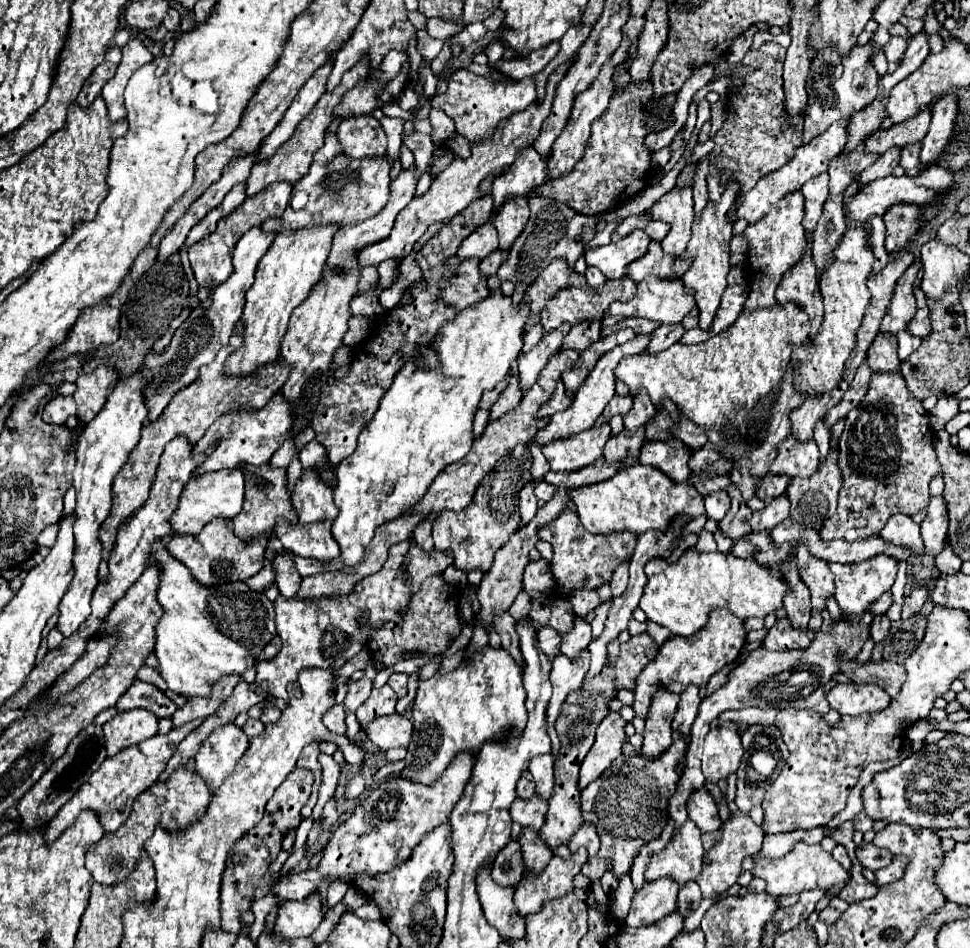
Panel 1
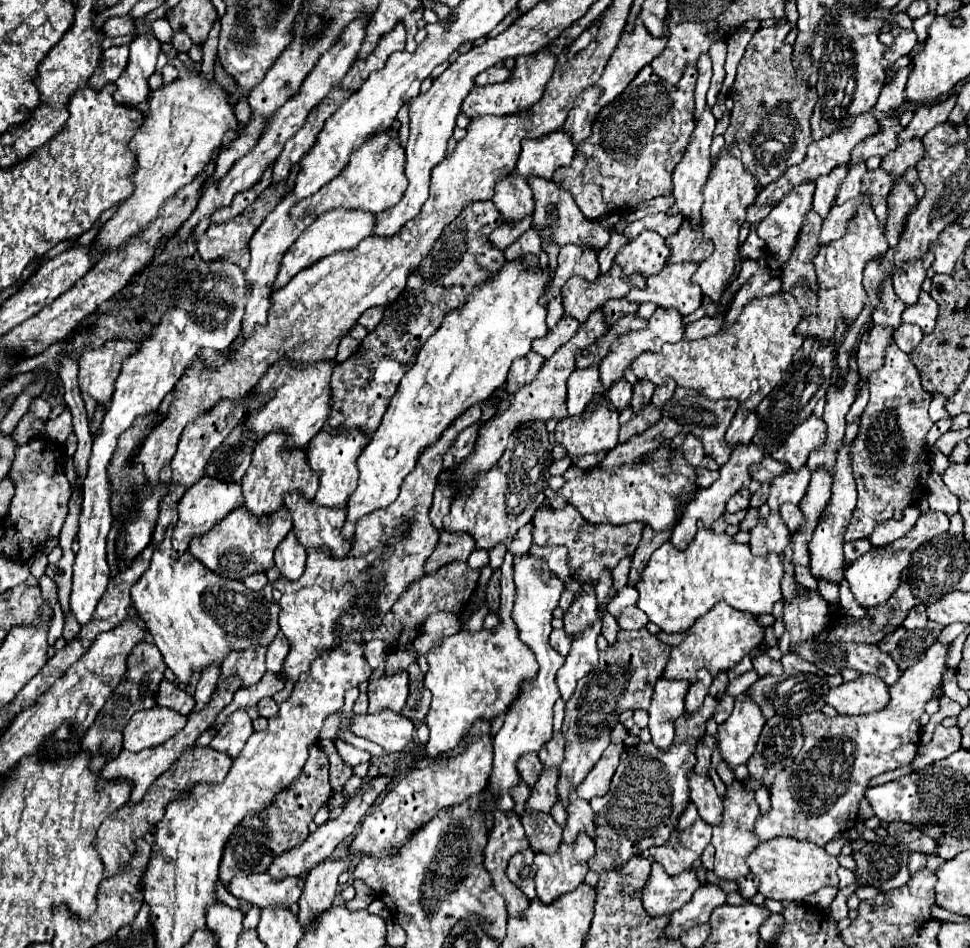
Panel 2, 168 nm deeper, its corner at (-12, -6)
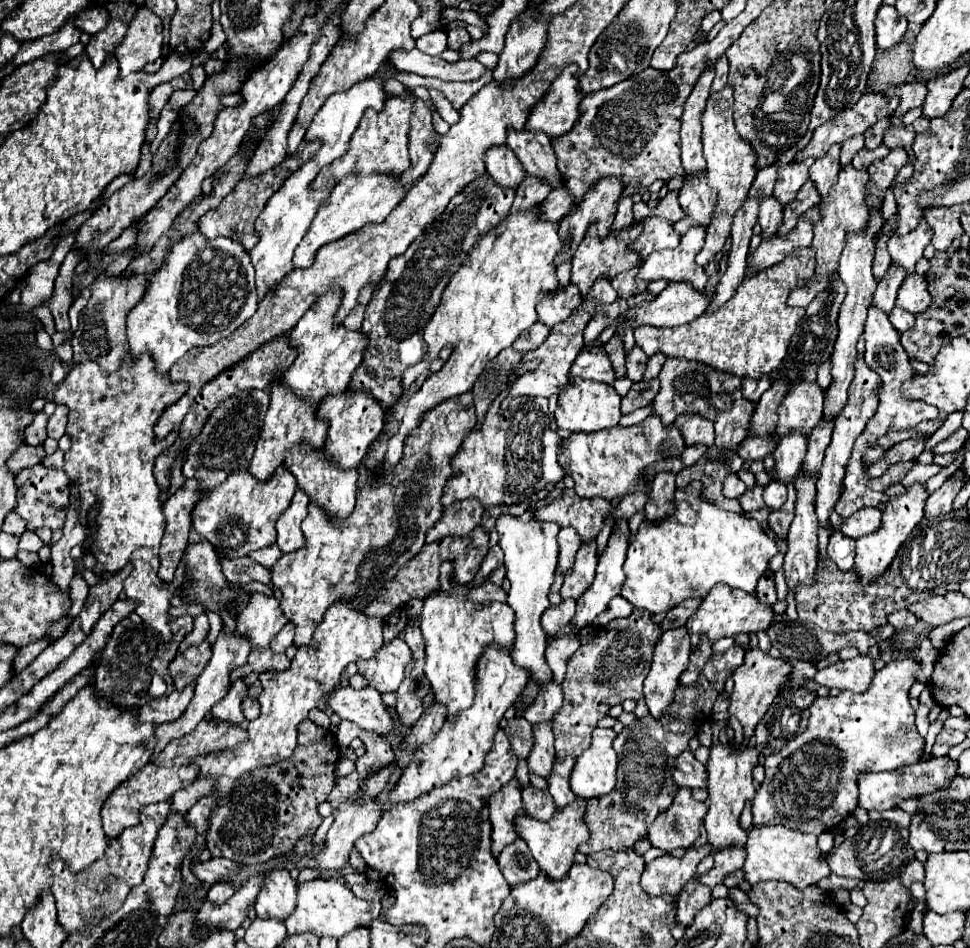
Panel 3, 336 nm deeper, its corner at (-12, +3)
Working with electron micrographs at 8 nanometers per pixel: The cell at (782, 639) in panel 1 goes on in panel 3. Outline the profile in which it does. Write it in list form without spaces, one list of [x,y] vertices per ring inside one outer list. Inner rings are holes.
[[[799,469],[795,477],[795,489],[797,489],[797,501],[795,501],[795,517],[791,521],[789,533],[787,533],[787,553],[785,553],[785,563],[783,571],[787,577],[787,587],[791,591],[797,589],[799,583],[811,581],[811,573],[815,573],[815,557],[817,557],[817,515],[815,515],[815,479],[809,477]]]

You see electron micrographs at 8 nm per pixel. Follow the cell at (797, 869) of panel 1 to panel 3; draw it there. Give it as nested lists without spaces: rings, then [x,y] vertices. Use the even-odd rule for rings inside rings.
[[[753,825],[745,843],[745,851],[747,851],[747,859],[741,871],[745,873],[745,881],[751,885],[759,881],[775,879],[805,889],[807,885],[815,885],[817,881],[821,881],[831,873],[823,853],[817,847],[817,837],[805,835],[801,831],[785,829],[783,825]]]

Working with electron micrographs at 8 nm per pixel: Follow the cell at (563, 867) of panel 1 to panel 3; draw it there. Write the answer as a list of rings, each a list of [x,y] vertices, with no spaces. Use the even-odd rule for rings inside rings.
[[[575,799],[573,803],[565,805],[563,809],[557,809],[549,821],[537,821],[537,819],[531,819],[529,815],[515,817],[517,835],[527,841],[533,859],[539,863],[541,871],[545,871],[547,877],[551,877],[551,879],[563,879],[567,875],[569,867],[575,863],[573,857],[575,857],[579,843],[587,841],[587,827],[583,821],[585,805],[587,805],[585,799]]]

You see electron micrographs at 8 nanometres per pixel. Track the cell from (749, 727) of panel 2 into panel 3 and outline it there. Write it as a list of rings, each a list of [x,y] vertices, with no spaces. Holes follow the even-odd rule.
[[[757,647],[755,649],[747,649],[745,663],[733,675],[735,687],[733,687],[731,705],[729,705],[729,713],[739,719],[739,723],[743,725],[745,737],[753,735],[755,725],[765,715],[765,711],[773,703],[773,699],[779,695],[779,689],[781,689],[783,683],[787,683],[791,671],[793,671],[793,665],[787,659],[781,659],[781,657],[775,659],[775,657],[771,657],[769,653],[763,653]]]

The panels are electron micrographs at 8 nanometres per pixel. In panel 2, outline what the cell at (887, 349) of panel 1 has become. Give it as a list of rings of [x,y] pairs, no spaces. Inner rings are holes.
[[[887,286],[887,294],[883,294],[883,302],[879,302],[879,306],[875,308],[873,324],[897,330],[903,324],[903,320],[901,320],[903,310],[905,310],[903,302],[899,302],[899,298],[895,298],[895,292],[891,290],[891,286]]]

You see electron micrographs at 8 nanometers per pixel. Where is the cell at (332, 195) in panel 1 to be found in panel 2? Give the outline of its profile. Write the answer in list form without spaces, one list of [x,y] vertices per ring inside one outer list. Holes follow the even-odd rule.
[[[375,134],[359,154],[351,156],[351,162],[343,174],[327,182],[319,192],[313,196],[297,202],[291,210],[295,218],[305,218],[309,214],[323,214],[333,208],[349,208],[349,210],[365,210],[365,212],[383,212],[391,210],[399,200],[403,198],[403,192],[407,188],[407,178],[405,178],[405,150],[401,148],[399,140],[391,140],[387,134]]]

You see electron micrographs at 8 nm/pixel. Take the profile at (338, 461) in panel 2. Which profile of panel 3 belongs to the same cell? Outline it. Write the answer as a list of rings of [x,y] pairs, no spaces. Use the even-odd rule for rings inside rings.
[[[347,389],[339,395],[327,395],[317,411],[317,417],[327,423],[325,451],[333,457],[339,467],[357,467],[367,453],[367,447],[379,437],[383,429],[385,409],[381,403],[361,389]]]

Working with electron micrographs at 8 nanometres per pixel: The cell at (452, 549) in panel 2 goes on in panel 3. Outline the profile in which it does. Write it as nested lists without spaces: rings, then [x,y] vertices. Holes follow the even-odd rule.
[[[465,499],[443,509],[443,517],[427,531],[427,543],[437,541],[439,537],[463,537],[481,523],[483,505],[477,499]]]

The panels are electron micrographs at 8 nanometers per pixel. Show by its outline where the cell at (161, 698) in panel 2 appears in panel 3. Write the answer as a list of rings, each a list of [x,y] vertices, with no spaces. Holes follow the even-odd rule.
[[[203,639],[199,643],[199,647],[191,645],[183,653],[177,653],[169,665],[169,673],[173,677],[175,689],[183,689],[187,685],[193,685],[193,681],[205,669],[209,659],[211,659],[211,645],[207,643],[207,639]]]

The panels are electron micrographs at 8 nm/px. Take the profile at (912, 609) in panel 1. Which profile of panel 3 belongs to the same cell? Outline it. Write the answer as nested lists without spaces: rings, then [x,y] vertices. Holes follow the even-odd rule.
[[[907,609],[903,611],[895,611],[887,617],[887,623],[895,629],[903,629],[903,627],[913,627],[917,623],[917,617],[913,613],[907,613]]]

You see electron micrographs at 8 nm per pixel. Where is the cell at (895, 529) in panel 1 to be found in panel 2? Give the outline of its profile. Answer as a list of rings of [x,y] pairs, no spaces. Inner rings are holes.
[[[911,506],[911,510],[905,510],[903,512],[903,518],[901,520],[887,520],[883,524],[879,524],[875,528],[875,534],[871,534],[871,540],[873,546],[889,546],[891,542],[895,542],[897,538],[903,538],[917,522],[919,518],[919,508],[917,506]]]

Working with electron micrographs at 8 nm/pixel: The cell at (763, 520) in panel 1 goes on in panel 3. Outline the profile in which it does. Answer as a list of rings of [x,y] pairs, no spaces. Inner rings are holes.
[[[789,433],[787,437],[781,437],[773,451],[777,461],[775,479],[793,481],[795,473],[803,465],[805,453],[807,453],[807,437],[803,437],[803,433]]]

